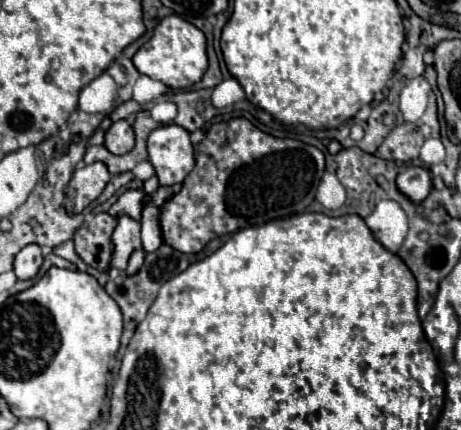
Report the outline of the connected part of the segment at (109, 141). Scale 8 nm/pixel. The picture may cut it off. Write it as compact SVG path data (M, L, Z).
M118 120L114 122L108 132L106 132L106 142L104 146L112 154L126 154L130 148L134 148L134 130L128 120Z

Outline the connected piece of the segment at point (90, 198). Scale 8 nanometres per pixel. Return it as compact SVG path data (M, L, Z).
M102 162L76 168L66 190L68 214L80 214L90 202L94 202L102 194L108 182L110 182L110 172Z

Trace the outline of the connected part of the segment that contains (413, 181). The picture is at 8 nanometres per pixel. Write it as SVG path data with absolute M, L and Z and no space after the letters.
M410 166L398 174L398 188L416 204L420 204L432 190L430 170L424 166Z

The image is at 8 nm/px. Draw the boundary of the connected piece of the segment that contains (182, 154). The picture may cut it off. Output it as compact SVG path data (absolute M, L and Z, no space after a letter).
M178 124L158 126L148 136L148 154L160 186L182 182L194 168L194 146L190 142L190 132Z

